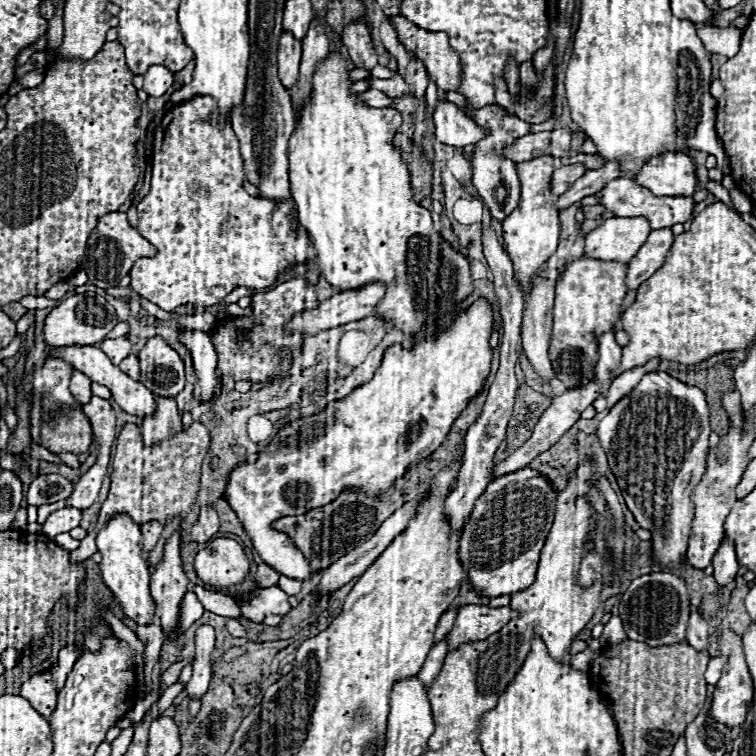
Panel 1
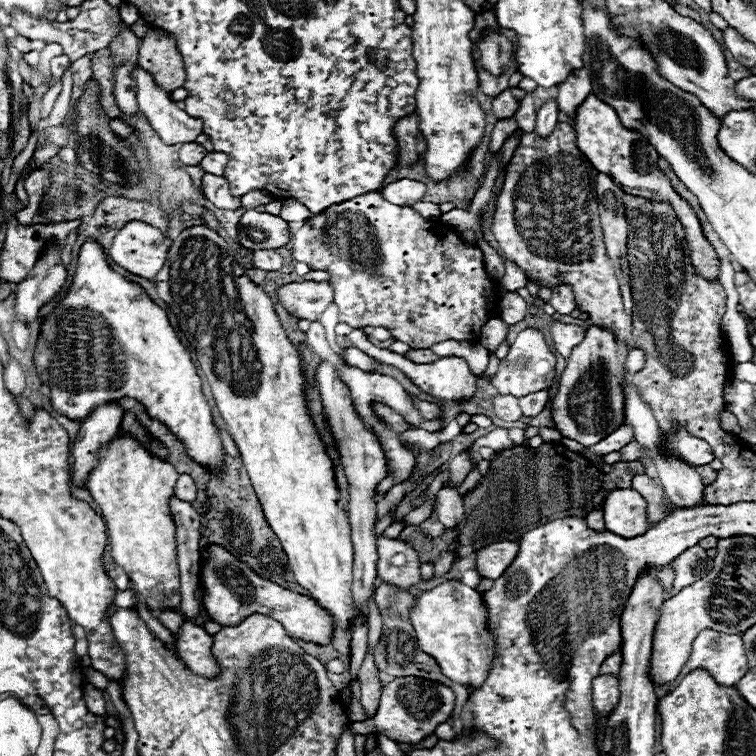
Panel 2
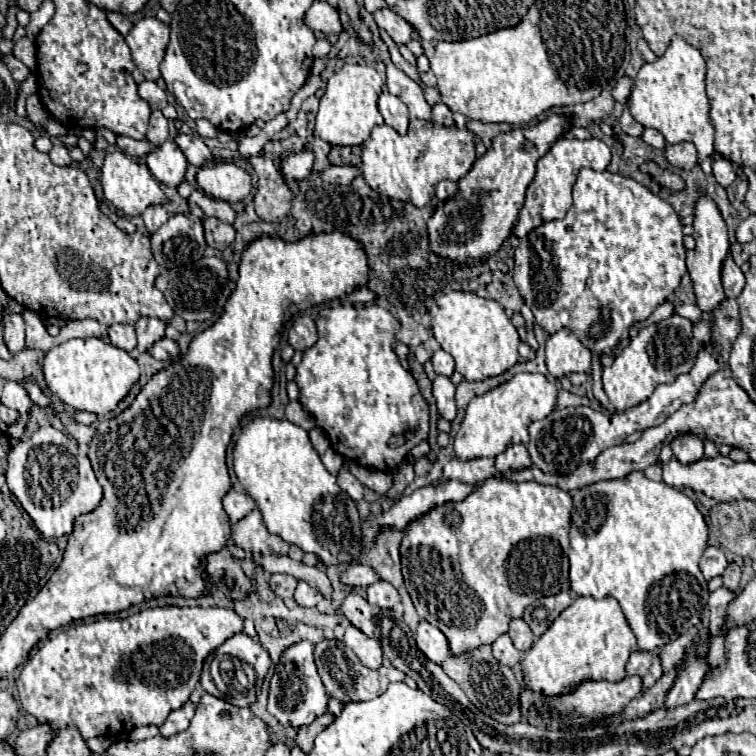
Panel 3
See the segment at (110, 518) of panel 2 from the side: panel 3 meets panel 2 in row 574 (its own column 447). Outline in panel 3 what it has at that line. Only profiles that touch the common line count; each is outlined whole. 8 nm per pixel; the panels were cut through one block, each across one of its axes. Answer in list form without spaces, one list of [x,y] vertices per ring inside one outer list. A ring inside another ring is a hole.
[[[410,120],[406,136],[400,136],[386,124],[372,128],[370,138],[362,146],[360,170],[366,184],[380,196],[412,202],[416,208],[424,208],[434,196],[434,186],[440,180],[460,180],[470,170],[474,160],[472,132],[458,130],[456,126],[446,128],[426,120]]]

